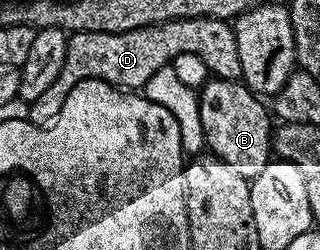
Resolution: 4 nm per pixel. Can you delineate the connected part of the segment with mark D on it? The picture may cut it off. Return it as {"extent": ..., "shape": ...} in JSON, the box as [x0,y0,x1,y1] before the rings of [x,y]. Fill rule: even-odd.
{"extent":[29,18,241,126],"shape":[[[184,18],[164,22],[162,26],[148,26],[118,34],[83,32],[70,37],[67,56],[63,60],[63,68],[59,68],[59,76],[55,76],[55,84],[51,84],[39,100],[29,103],[29,122],[36,126],[48,126],[59,116],[67,100],[67,92],[88,78],[98,78],[118,88],[144,88],[159,68],[170,65],[173,58],[180,54],[199,56],[199,60],[207,64],[210,75],[226,80],[241,78],[235,32],[223,18]]]}

